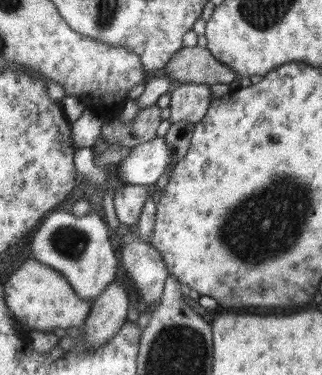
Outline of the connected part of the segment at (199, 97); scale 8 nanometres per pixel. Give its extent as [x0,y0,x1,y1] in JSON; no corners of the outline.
[170,83,213,124]

